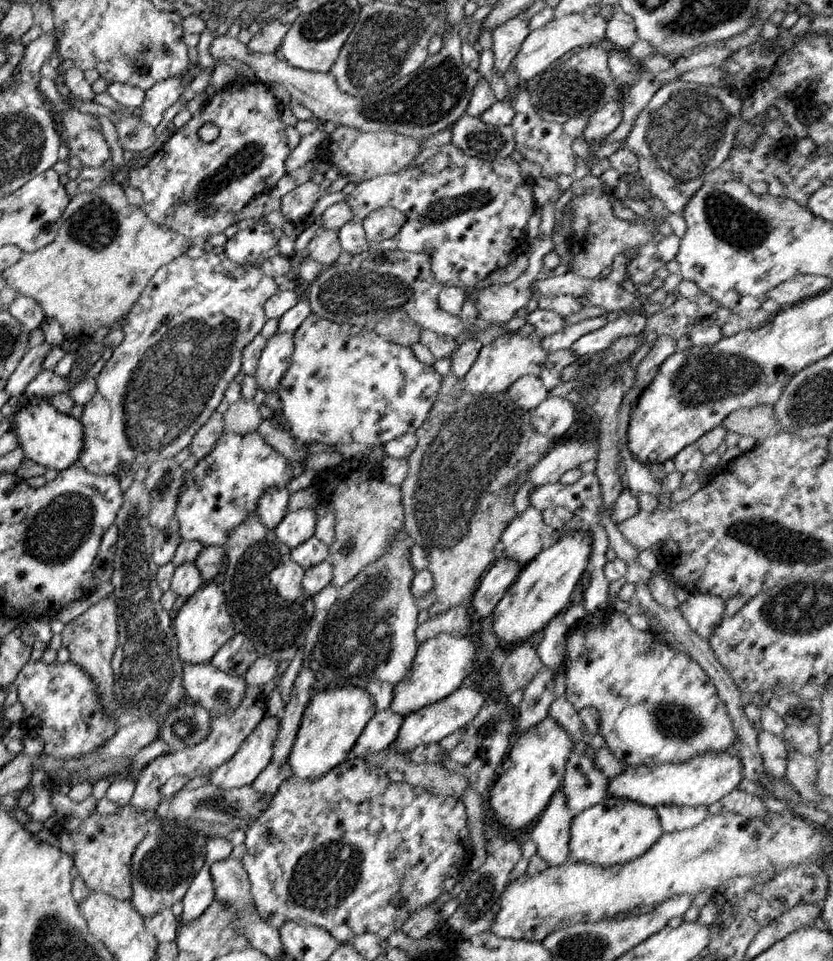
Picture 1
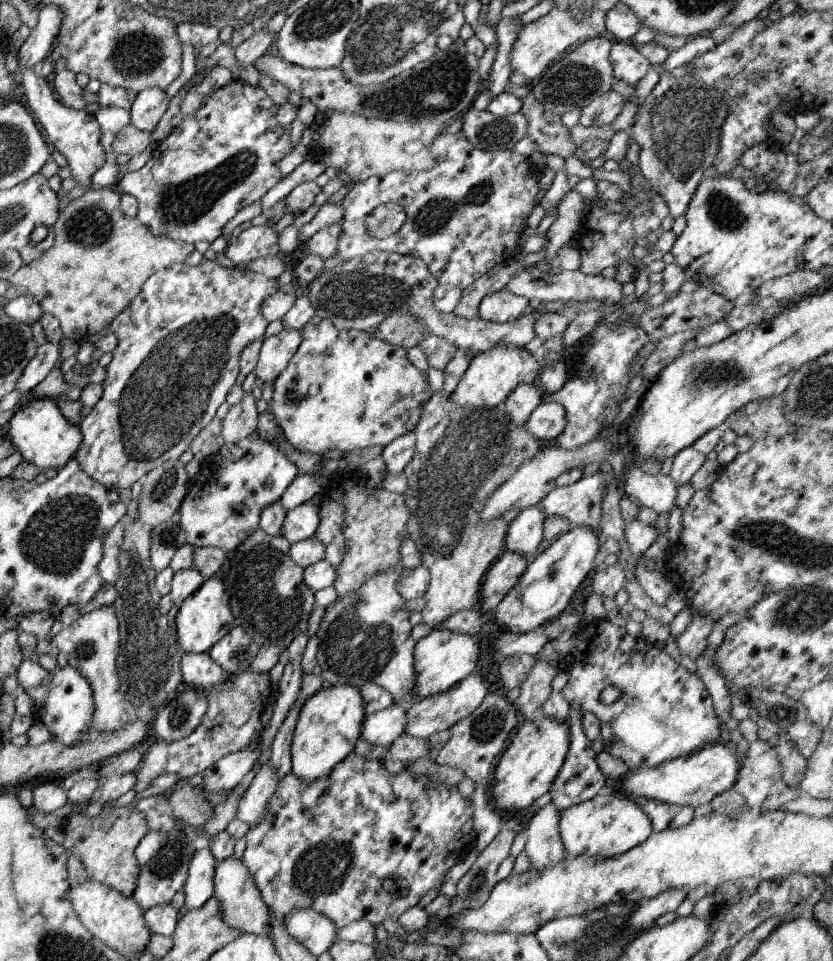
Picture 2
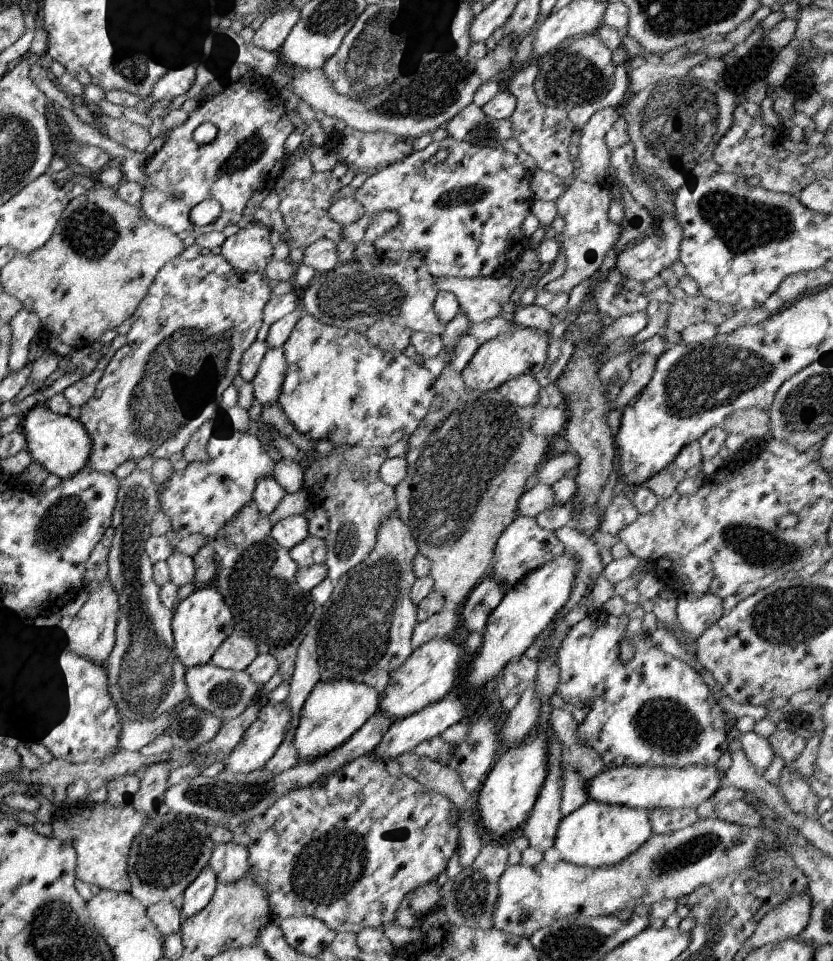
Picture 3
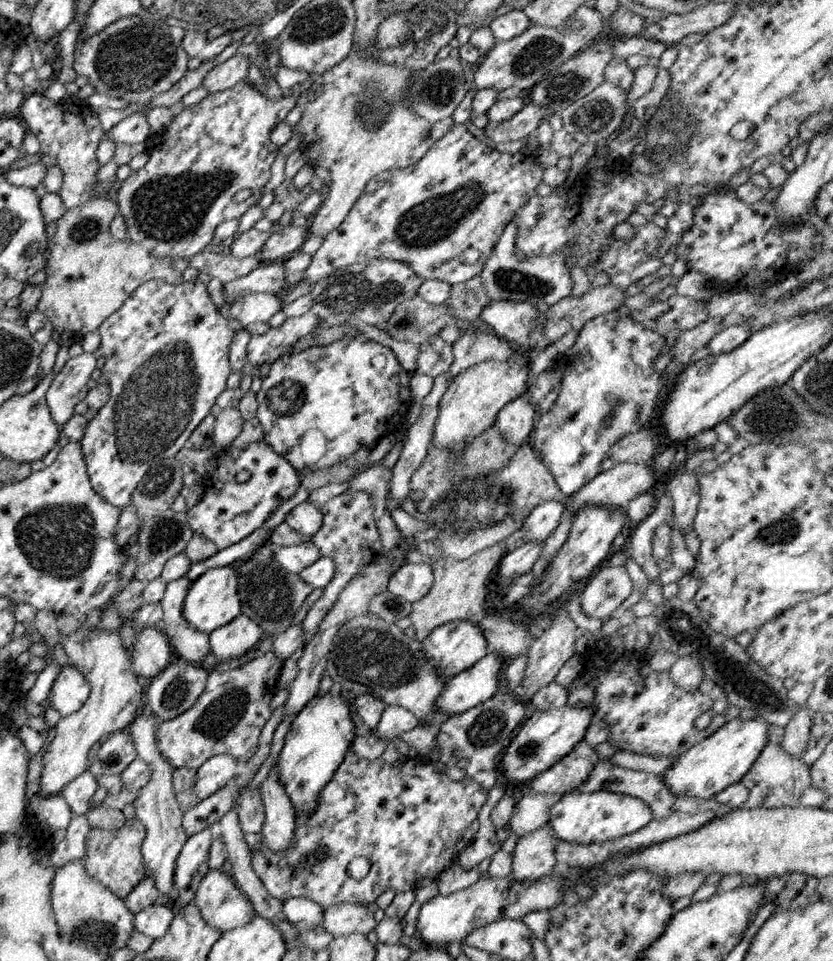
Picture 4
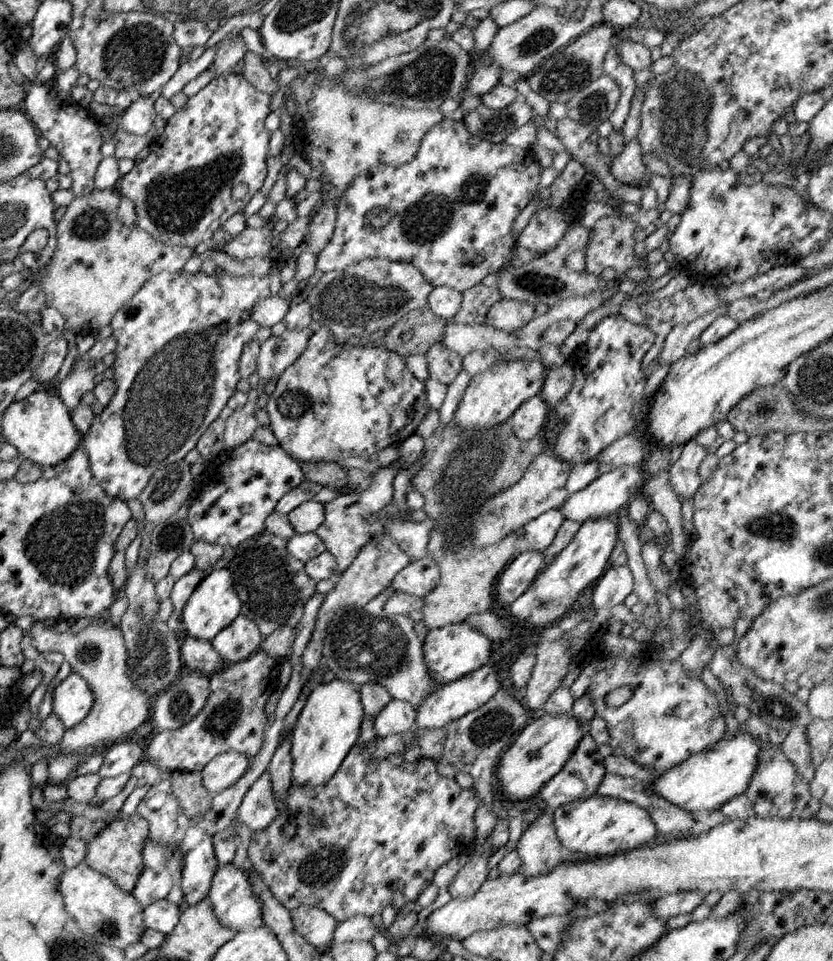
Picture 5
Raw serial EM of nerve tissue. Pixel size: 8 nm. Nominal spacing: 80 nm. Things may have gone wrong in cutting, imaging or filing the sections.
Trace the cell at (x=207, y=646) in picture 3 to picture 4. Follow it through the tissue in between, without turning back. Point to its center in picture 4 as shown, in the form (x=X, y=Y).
(x=213, y=600)

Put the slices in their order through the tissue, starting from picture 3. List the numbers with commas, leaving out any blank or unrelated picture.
3, 1, 2, 5, 4

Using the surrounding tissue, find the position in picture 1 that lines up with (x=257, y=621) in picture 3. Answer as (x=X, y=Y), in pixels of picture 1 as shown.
(x=258, y=625)

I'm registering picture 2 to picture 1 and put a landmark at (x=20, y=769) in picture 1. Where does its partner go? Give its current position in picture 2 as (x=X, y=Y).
(x=20, y=764)

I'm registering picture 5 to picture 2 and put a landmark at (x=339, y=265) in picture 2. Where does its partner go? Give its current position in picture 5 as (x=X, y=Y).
(x=332, y=270)

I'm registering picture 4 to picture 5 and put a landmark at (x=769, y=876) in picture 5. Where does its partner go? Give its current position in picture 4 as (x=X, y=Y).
(x=760, y=863)

